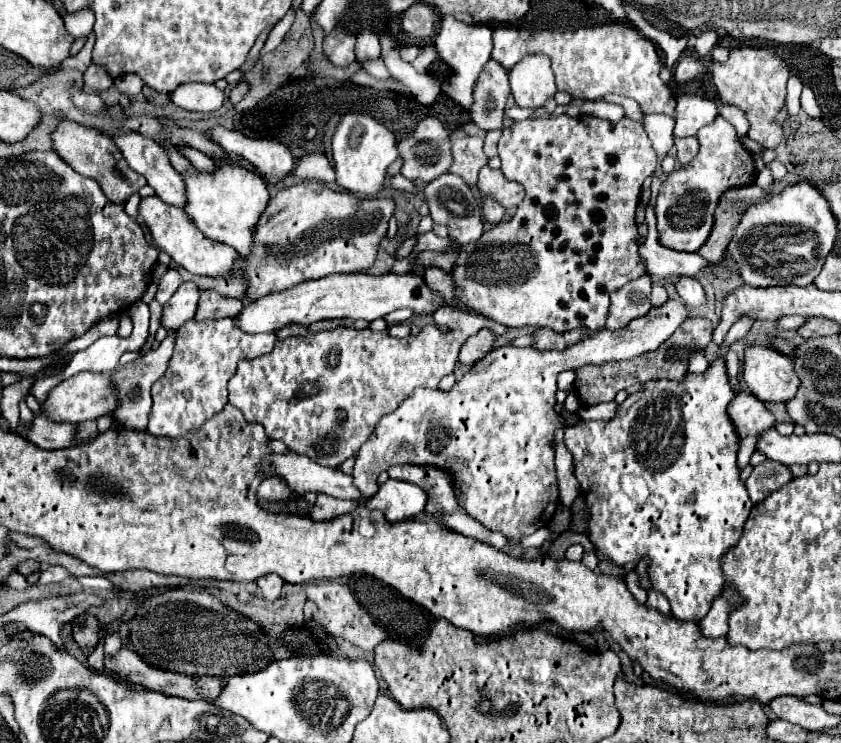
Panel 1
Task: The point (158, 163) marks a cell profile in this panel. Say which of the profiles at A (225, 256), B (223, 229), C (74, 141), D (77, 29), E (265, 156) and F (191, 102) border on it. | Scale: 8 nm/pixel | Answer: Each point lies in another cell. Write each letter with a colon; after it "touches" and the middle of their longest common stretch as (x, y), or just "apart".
A: touches (167, 202)
B: touches (184, 190)
C: touches (126, 160)
D: apart
E: apart
F: apart

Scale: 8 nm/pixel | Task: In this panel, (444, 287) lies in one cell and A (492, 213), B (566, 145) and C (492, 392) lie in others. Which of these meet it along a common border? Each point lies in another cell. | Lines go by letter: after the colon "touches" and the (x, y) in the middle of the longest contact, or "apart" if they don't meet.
A: apart
B: touches (453, 289)
C: apart

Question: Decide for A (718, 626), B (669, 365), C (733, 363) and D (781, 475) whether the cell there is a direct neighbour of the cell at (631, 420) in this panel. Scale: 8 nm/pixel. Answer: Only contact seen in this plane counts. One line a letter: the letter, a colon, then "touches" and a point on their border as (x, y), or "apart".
A: touches (711, 603)
B: touches (668, 379)
C: touches (727, 373)
D: touches (748, 494)

